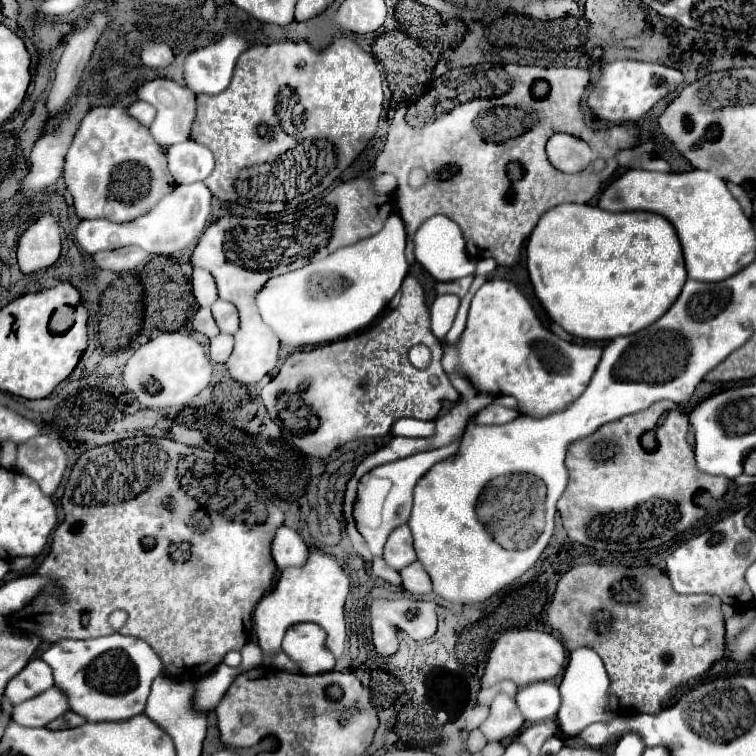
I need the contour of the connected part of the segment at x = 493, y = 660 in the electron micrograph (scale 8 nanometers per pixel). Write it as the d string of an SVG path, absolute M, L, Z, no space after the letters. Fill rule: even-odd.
M508 630L504 632L496 646L490 652L486 674L482 678L482 688L494 686L502 680L512 680L516 686L526 686L530 682L552 680L564 672L566 664L566 648L564 642L558 640L554 634L548 632L534 632L534 630Z

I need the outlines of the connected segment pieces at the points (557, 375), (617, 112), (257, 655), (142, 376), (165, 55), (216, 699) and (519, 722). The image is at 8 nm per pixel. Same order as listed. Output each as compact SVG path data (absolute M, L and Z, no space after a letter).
M494 278L494 280L486 280L480 286L480 290L474 294L462 340L458 342L458 346L450 346L450 344L444 346L442 366L448 374L456 370L464 372L478 388L478 392L486 392L494 396L502 396L502 394L514 396L518 400L520 414L532 418L544 418L554 410L562 410L562 406L570 404L574 398L578 398L578 394L582 394L582 390L586 390L592 374L600 364L600 358L602 358L600 346L570 344L558 338L556 334L552 334L548 328L544 328L530 302L522 296L522 292L512 282Z
M616 60L602 68L602 76L598 82L592 84L588 106L594 110L598 118L604 118L612 124L636 122L642 118L656 102L672 94L684 82L684 74L676 68L650 64L650 62L636 62L636 60Z
M246 644L242 650L240 650L240 654L242 654L242 658L244 658L244 662L242 662L242 668L254 668L254 666L258 666L260 664L260 660L262 660L262 650L260 650L260 646L256 646L256 644Z
M164 332L152 338L148 344L140 346L124 368L124 384L130 392L136 394L136 400L146 408L166 408L166 406L186 406L196 394L212 382L212 364L206 356L206 350L192 334Z
M144 44L142 62L150 68L168 68L174 62L174 52L166 44Z
M224 662L218 664L206 678L196 682L192 708L200 710L202 714L208 714L210 710L214 710L220 704L220 700L224 698L226 690L230 688L232 680L236 678L236 674L240 674L238 668L230 668Z
M498 694L490 706L490 716L484 720L480 730L484 732L488 742L492 742L516 734L524 724L526 722L522 718L522 712L518 710L516 700L508 694Z

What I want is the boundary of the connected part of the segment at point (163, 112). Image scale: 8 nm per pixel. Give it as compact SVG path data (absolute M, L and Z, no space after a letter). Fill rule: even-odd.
M160 78L160 80L152 80L152 82L146 82L144 86L140 86L138 88L138 98L152 104L158 110L158 116L150 124L150 134L154 136L154 140L162 148L170 148L178 142L190 140L192 124L194 124L194 118L196 118L196 94L190 88L180 86L174 80Z

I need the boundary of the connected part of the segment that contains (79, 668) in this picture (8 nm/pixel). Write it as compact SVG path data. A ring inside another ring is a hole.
M122 634L88 640L64 638L54 642L42 658L50 664L54 684L68 698L70 710L88 722L128 720L142 714L152 680L166 674L160 656L144 640Z

